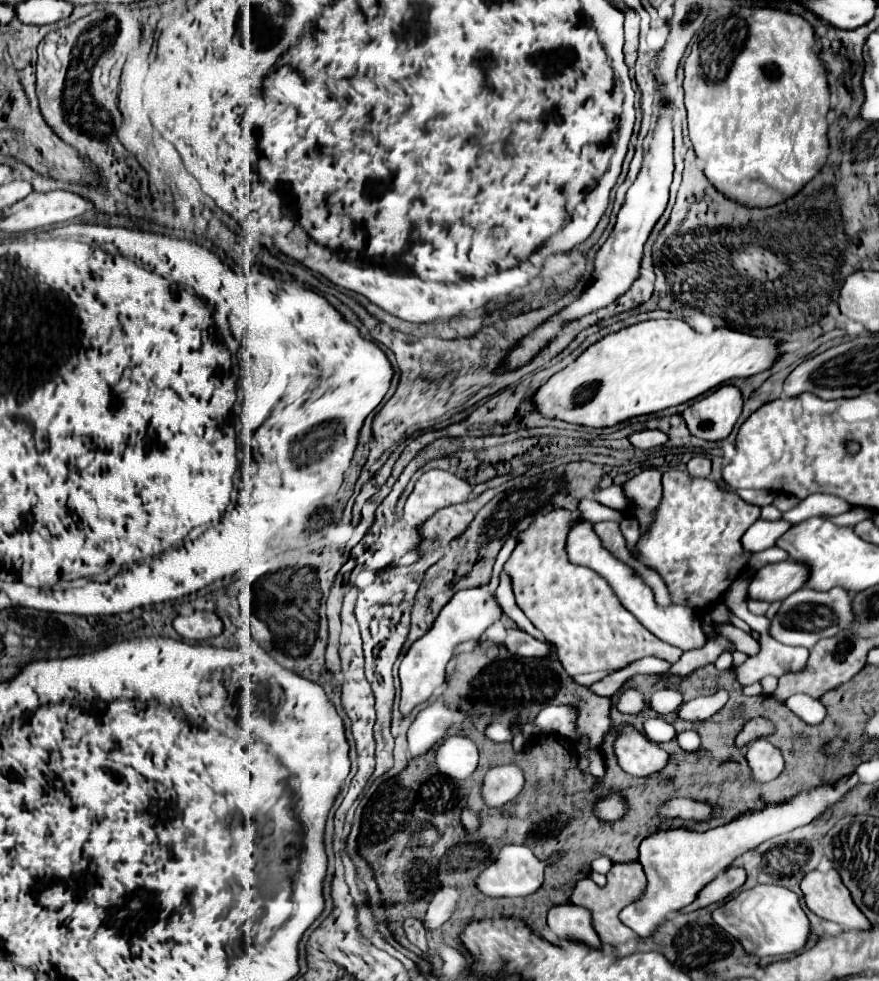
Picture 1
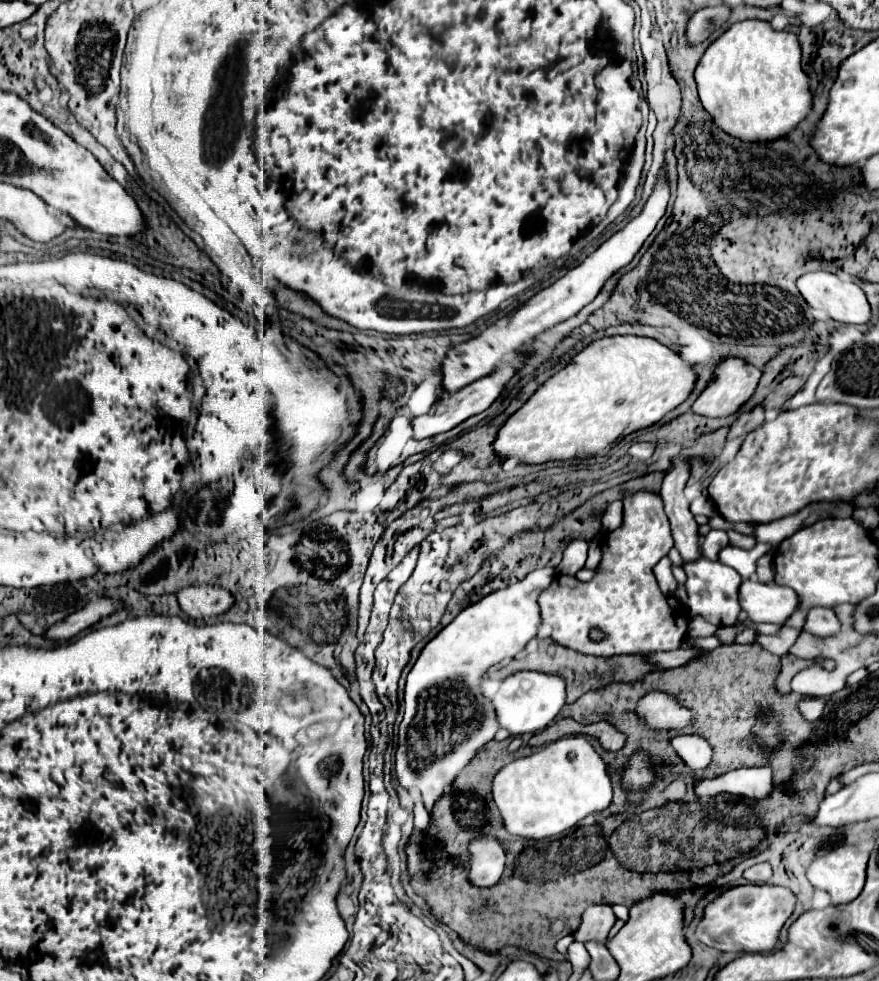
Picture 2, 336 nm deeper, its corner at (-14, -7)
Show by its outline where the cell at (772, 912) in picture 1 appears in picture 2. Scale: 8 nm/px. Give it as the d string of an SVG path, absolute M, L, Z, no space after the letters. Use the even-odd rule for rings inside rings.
M745 884L721 892L703 908L697 940L721 952L769 952L777 944L779 930L795 908L795 896L783 886Z

